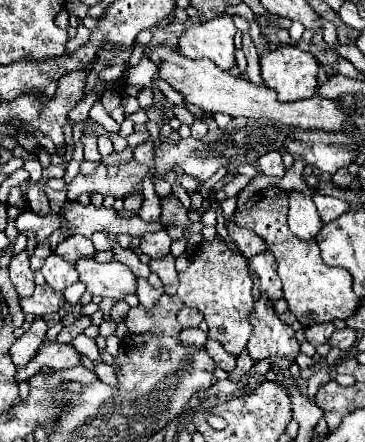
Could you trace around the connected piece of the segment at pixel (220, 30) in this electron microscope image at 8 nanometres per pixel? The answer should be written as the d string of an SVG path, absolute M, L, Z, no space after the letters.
M217 16L203 24L191 24L181 36L177 50L187 58L209 58L217 68L235 66L233 36L237 28L231 16Z

